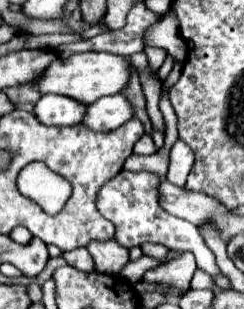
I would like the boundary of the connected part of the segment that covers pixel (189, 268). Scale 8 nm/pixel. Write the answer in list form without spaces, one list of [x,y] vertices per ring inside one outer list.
[[[185,251],[179,259],[171,261],[171,263],[165,263],[153,271],[147,271],[145,273],[145,279],[147,281],[165,281],[165,283],[173,283],[175,287],[179,289],[189,289],[189,281],[195,273],[197,265],[195,265],[195,257]]]

